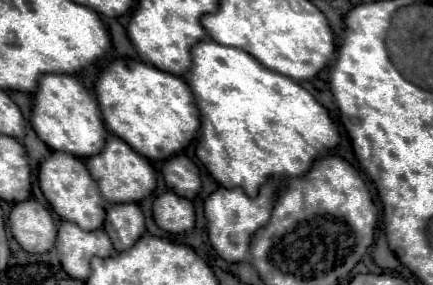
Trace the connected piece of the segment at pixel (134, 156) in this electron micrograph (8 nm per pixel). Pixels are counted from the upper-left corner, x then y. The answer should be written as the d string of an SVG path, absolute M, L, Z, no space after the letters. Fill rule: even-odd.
M108 135L106 147L102 153L92 155L86 159L86 167L90 175L98 181L100 193L110 201L110 203L138 203L146 195L150 195L156 187L156 177L150 161L136 153L128 143L124 143L116 135Z

